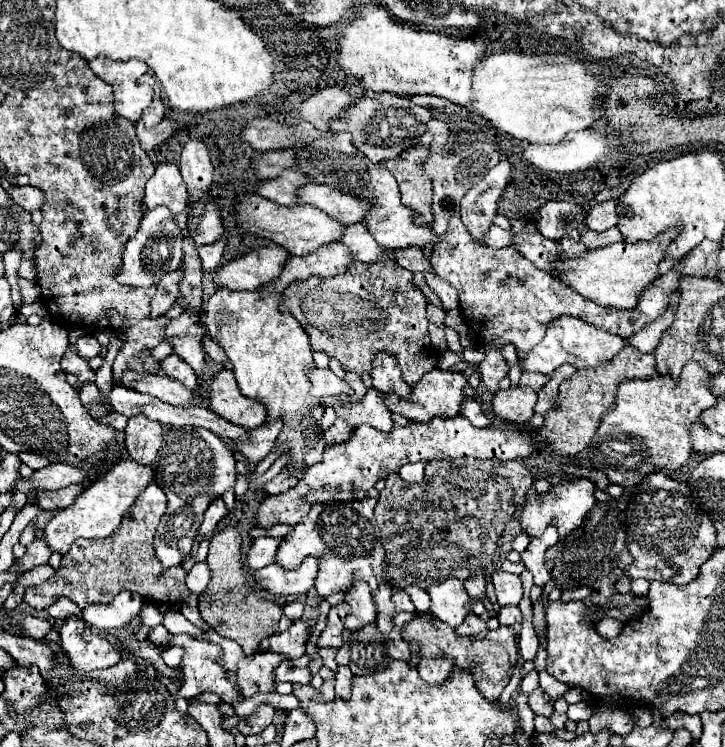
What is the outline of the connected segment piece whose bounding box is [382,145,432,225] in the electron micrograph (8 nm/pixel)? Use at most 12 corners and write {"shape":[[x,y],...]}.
{"shape":[[418,145],[382,163],[398,181],[414,223],[432,221],[428,147]]}

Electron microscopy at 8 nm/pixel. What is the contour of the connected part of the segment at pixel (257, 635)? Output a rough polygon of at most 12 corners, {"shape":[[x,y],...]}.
{"shape":[[240,535],[210,539],[200,615],[246,655],[282,607],[246,585]]}

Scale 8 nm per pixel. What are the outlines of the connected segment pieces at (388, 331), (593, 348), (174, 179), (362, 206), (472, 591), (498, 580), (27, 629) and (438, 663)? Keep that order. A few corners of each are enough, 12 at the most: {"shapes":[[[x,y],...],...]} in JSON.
{"shapes":[[[388,257],[290,283],[280,311],[344,371],[436,367],[426,297]],[[560,315],[520,357],[524,371],[550,375],[612,361],[622,337]],[[158,165],[146,183],[142,211],[168,207],[174,219],[188,207],[180,169]],[[316,183],[300,201],[340,223],[362,221],[368,201]],[[484,575],[464,581],[464,589],[472,599],[486,597]],[[496,571],[492,583],[498,605],[518,605],[522,579]],[[26,617],[20,633],[44,639],[52,625],[40,617]],[[422,659],[418,673],[440,685],[454,671],[452,659]]]}

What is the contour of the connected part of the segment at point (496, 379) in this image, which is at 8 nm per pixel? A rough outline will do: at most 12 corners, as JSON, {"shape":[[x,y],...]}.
{"shape":[[484,357],[476,371],[486,389],[498,391],[510,367],[504,357]]}

